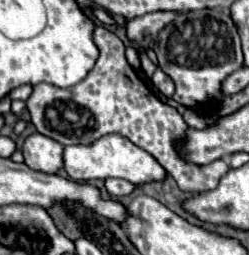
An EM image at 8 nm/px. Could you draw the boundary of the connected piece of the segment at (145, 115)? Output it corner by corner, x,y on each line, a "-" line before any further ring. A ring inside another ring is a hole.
97,25
93,29
93,41
99,49
99,57
95,67
81,83
69,89
61,89
49,83
39,83
33,87
33,93
27,99
27,109
37,131
59,141
61,145
87,145
107,133
119,133
155,157
183,191
203,193
215,189
217,181
229,171
229,167
221,159
203,167
185,163
179,155
179,149
173,145
175,137
185,135
187,123
183,121
183,115
171,105
161,103
157,95
137,77
125,59
125,45
115,33

